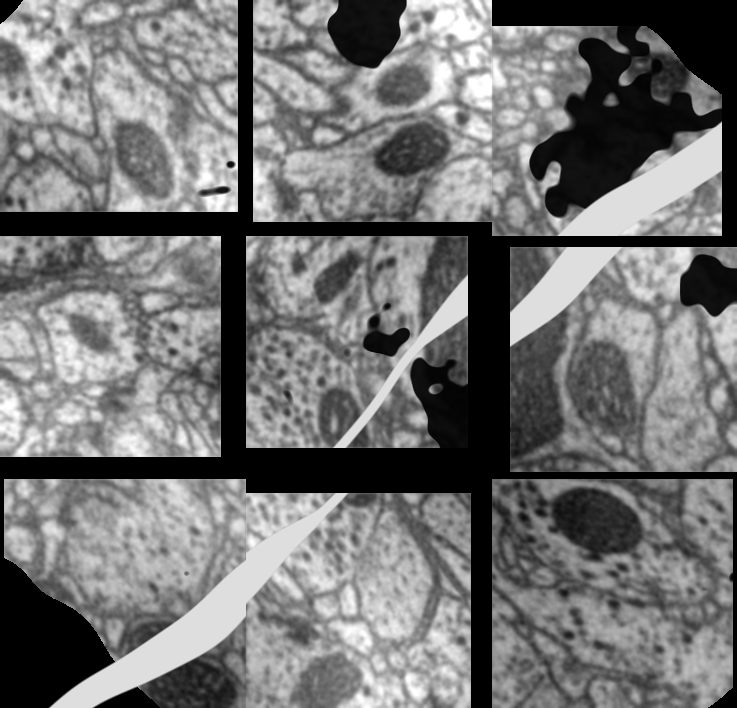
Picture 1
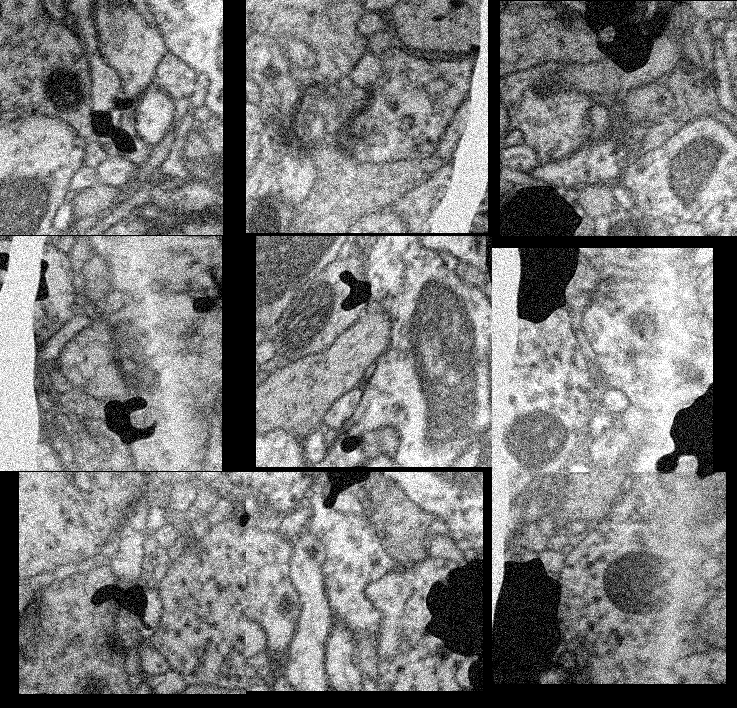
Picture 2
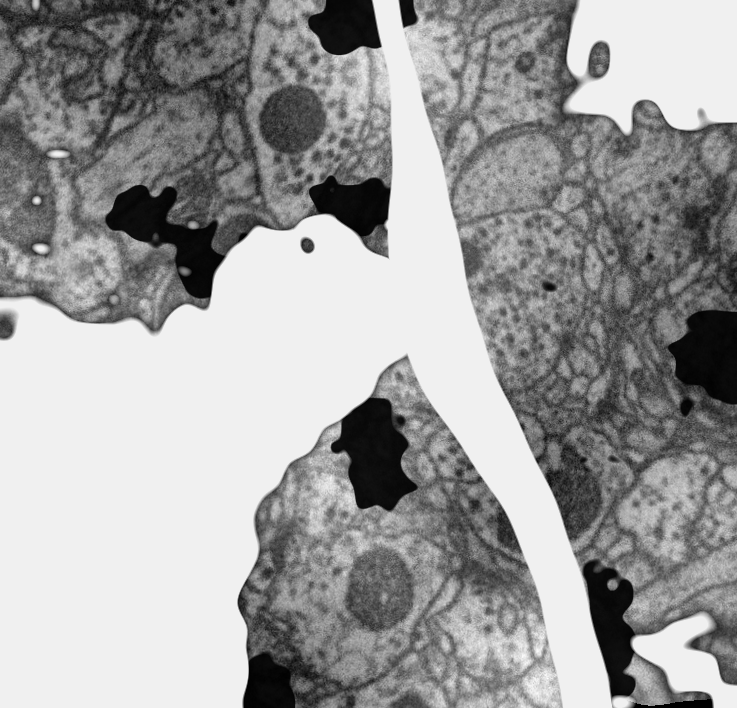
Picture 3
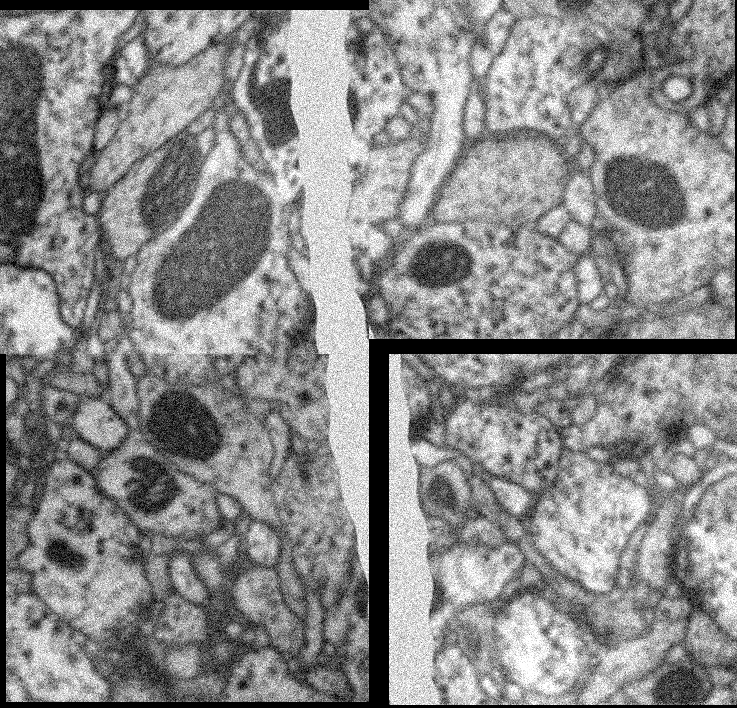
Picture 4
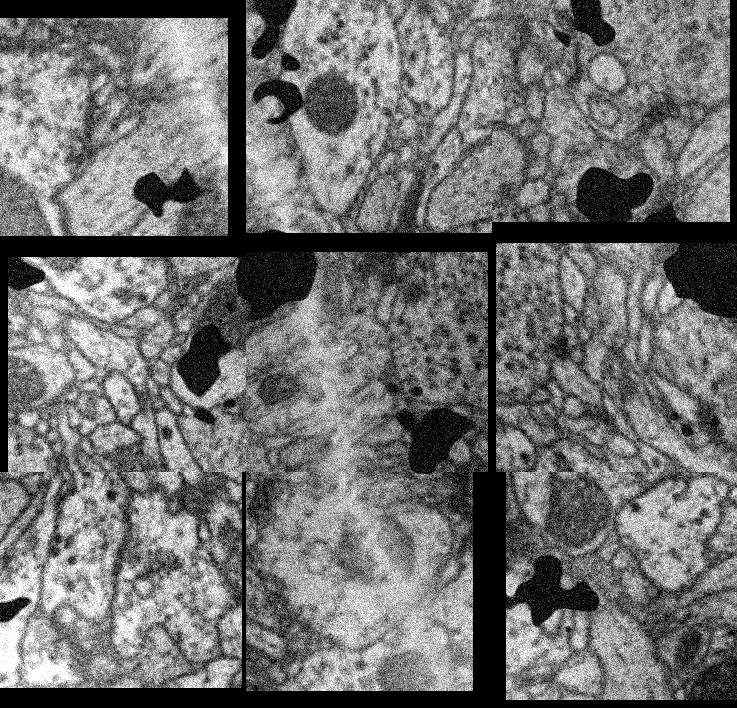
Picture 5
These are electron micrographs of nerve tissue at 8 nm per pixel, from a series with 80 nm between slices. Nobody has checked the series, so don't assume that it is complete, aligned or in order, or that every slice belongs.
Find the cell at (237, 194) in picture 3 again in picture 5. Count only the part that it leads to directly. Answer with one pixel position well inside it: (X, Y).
(284, 175)

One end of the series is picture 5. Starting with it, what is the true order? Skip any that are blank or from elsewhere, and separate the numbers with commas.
5, 3, 2, 1, 4

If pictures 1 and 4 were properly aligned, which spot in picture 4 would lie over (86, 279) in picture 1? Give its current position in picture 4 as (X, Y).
(543, 565)

